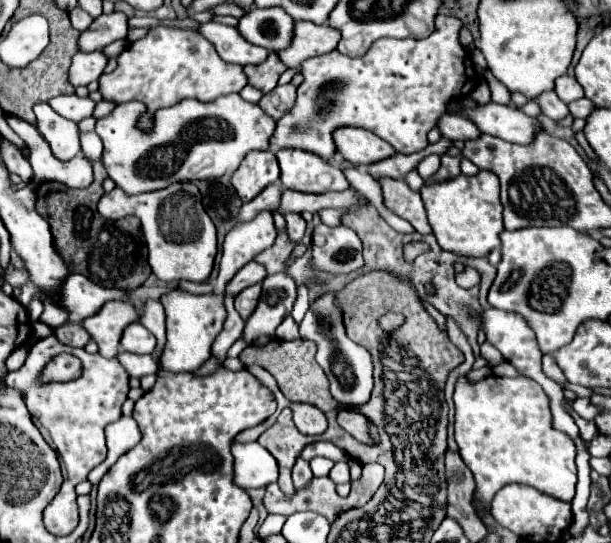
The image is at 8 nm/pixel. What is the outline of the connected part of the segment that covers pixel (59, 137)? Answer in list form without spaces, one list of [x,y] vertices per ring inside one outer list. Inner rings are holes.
[[[36,104],[34,114],[38,118],[38,132],[50,144],[56,158],[72,160],[80,154],[80,130],[76,122],[62,118],[48,104]]]

